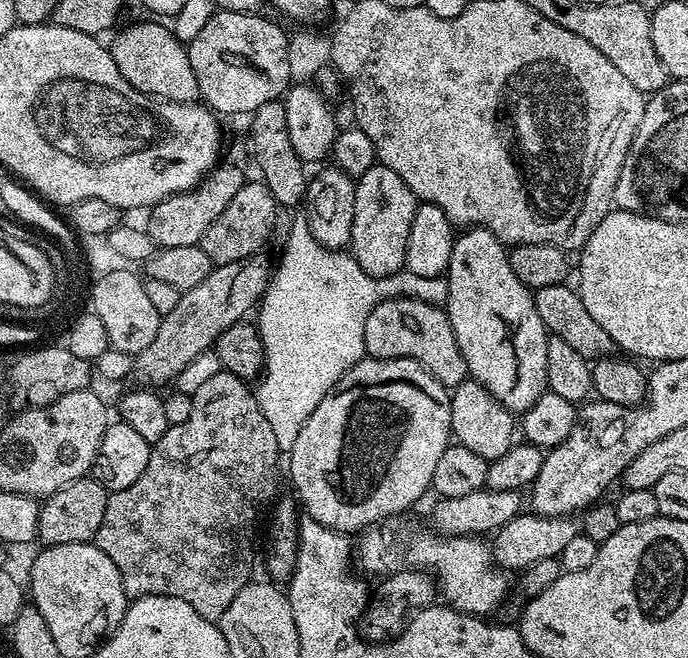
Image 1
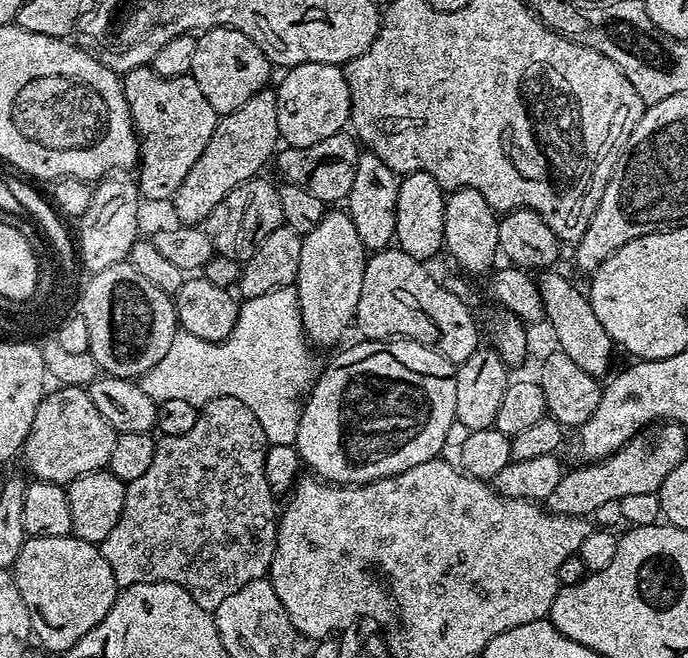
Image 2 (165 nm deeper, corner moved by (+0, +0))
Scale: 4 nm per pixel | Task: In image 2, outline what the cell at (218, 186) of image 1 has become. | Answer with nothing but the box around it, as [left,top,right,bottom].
[171,90,281,226]

